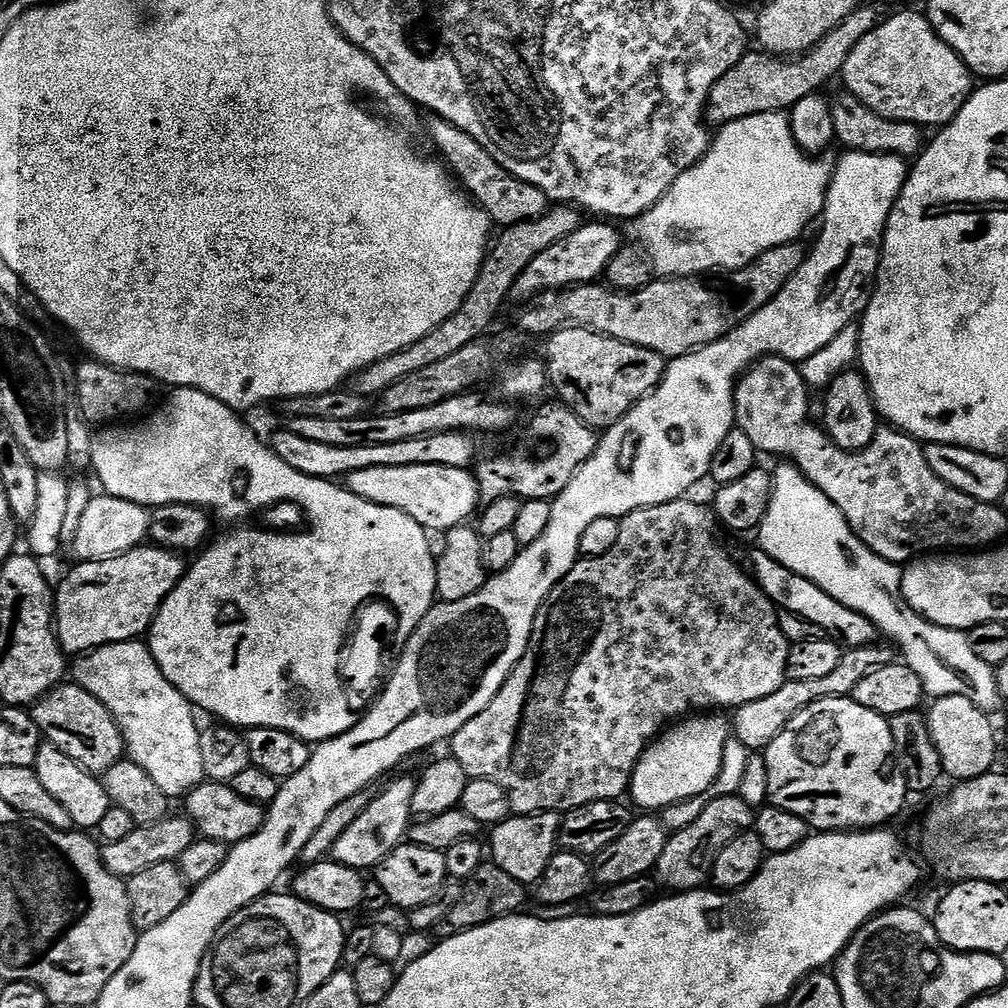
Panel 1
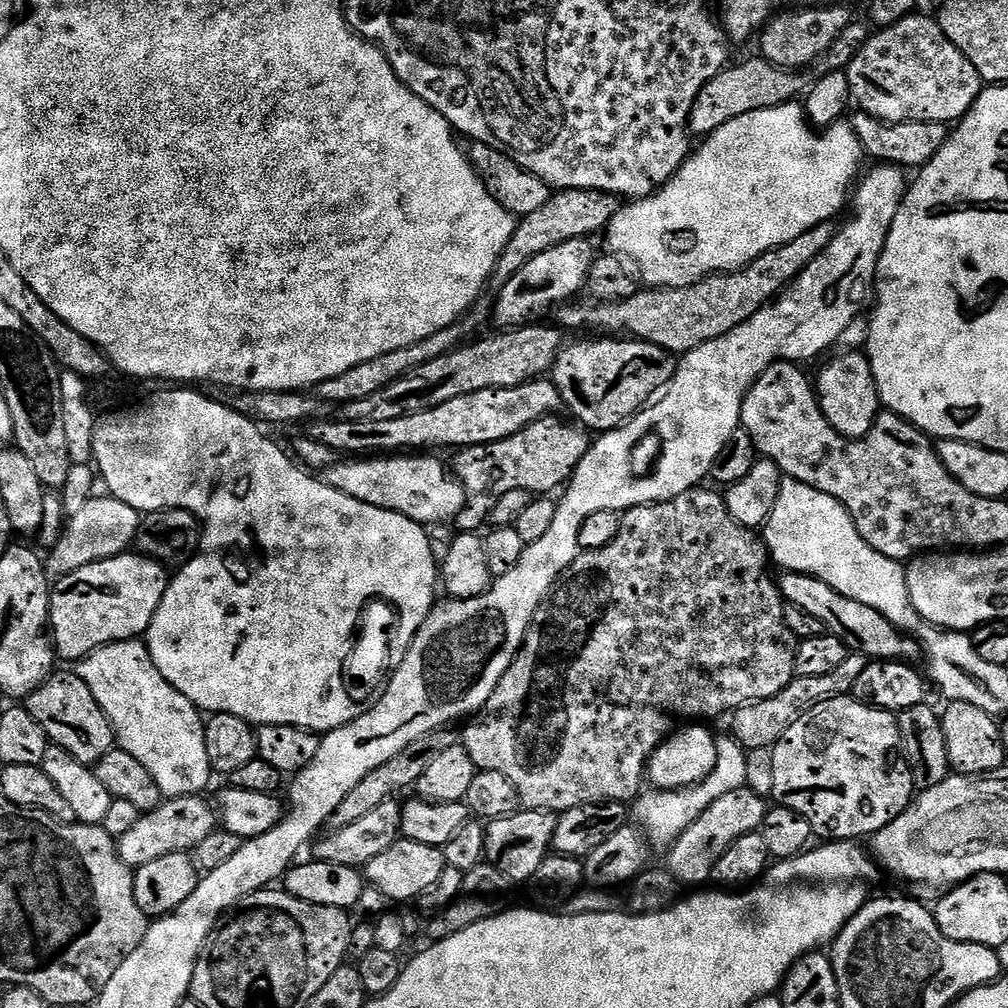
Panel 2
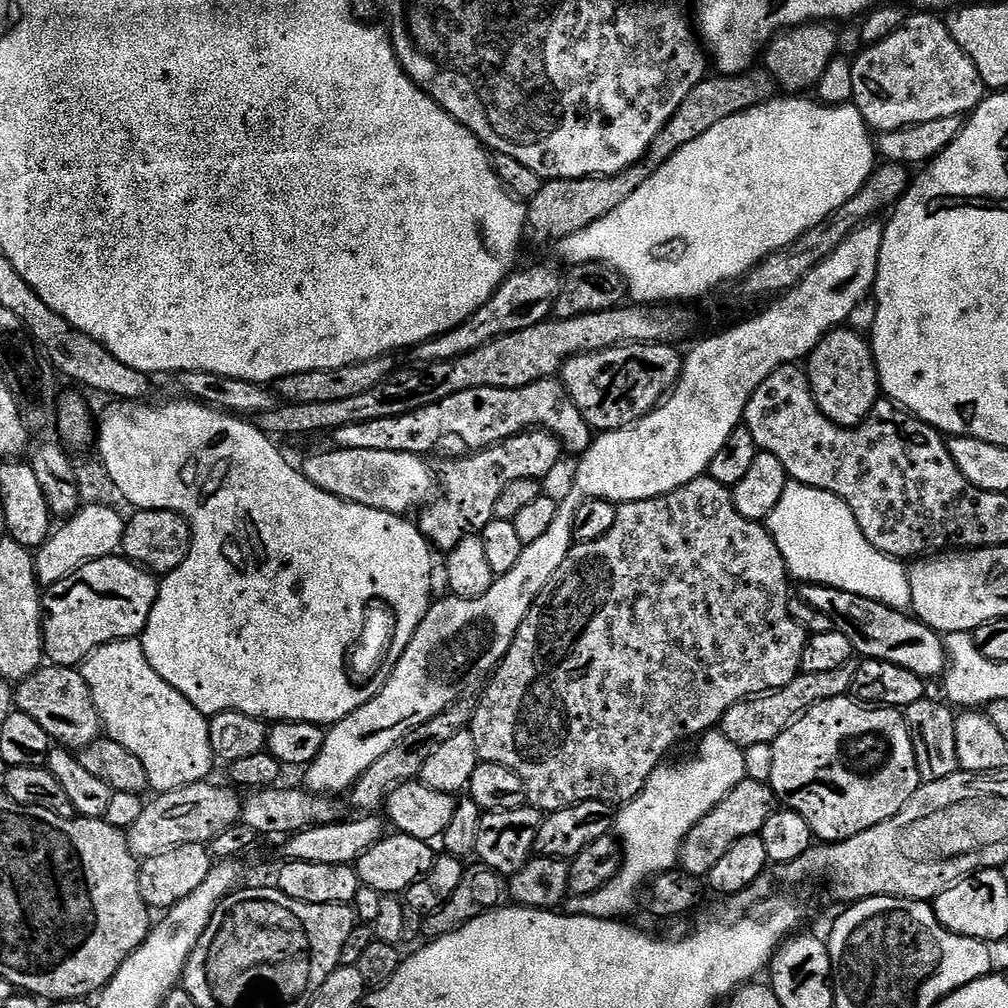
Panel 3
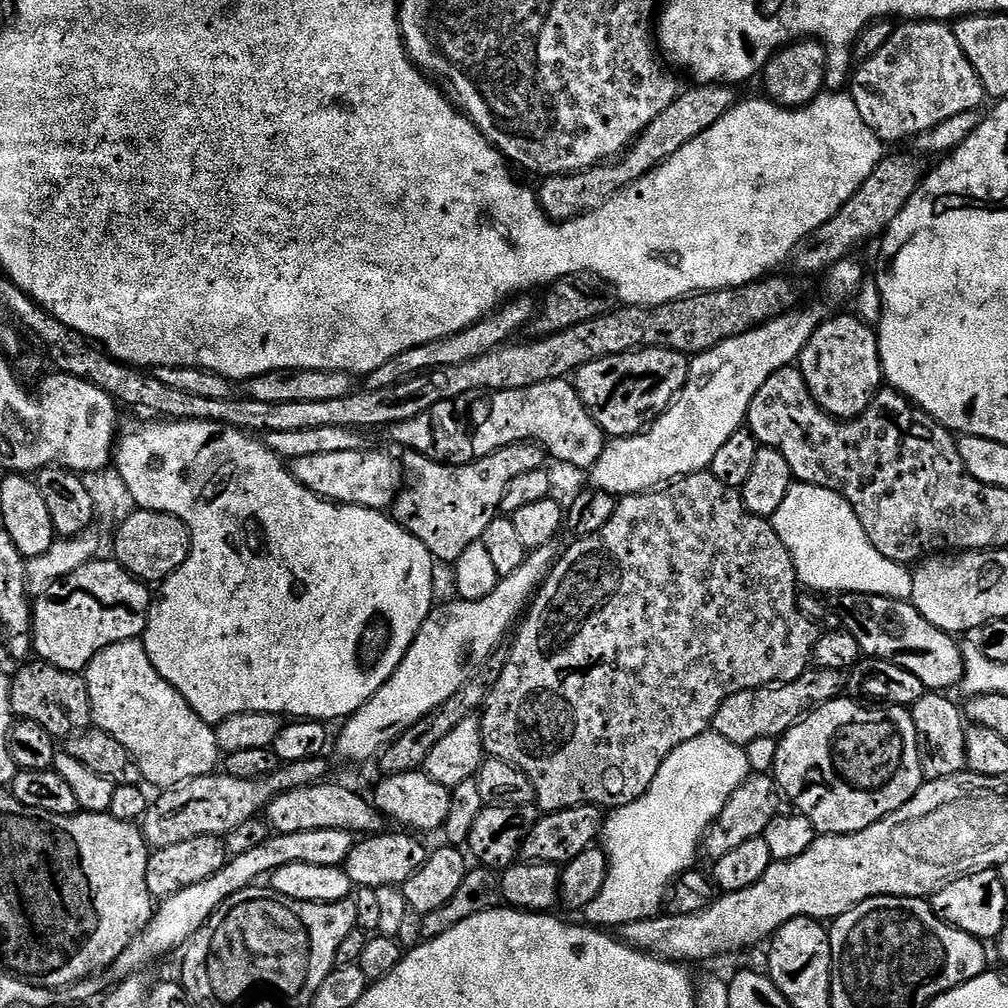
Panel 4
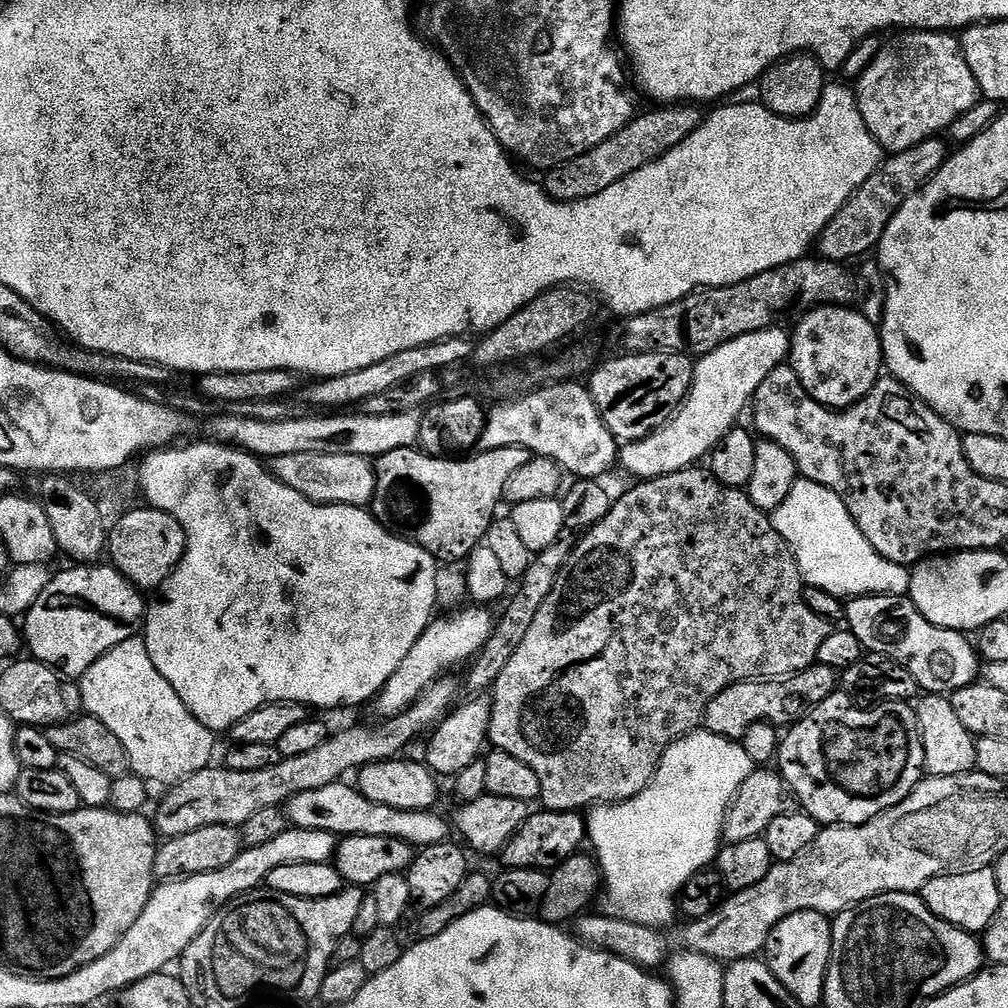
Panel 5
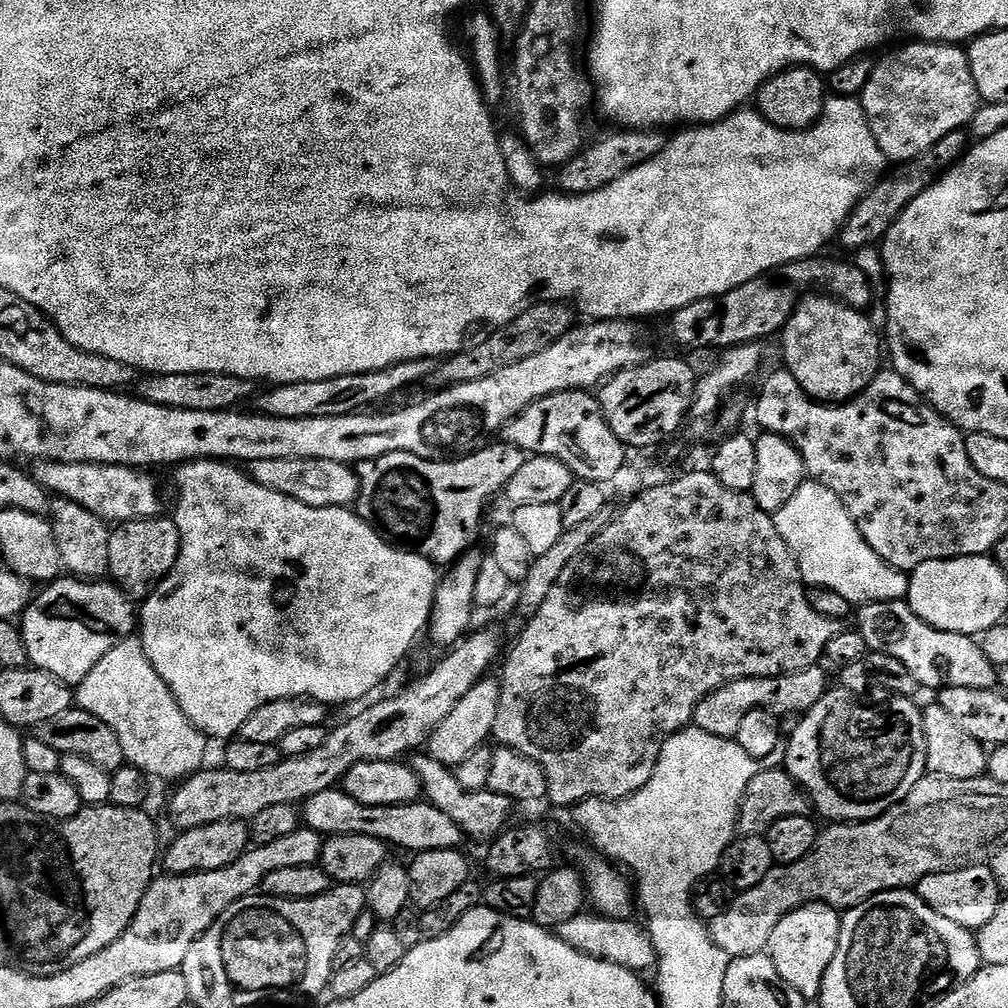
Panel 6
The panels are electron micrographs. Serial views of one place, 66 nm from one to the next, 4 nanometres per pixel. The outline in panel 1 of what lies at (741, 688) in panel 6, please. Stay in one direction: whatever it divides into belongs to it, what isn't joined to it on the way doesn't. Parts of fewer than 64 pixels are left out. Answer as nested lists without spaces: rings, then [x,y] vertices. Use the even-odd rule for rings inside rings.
[[[880,647],[849,648],[845,651],[844,660],[838,662],[838,667],[828,677],[813,678],[810,682],[787,679],[781,688],[774,690],[774,694],[766,694],[766,698],[758,698],[758,702],[746,702],[735,709],[730,720],[734,739],[742,742],[742,746],[746,746],[749,753],[763,753],[764,749],[770,746],[770,742],[774,742],[774,738],[778,738],[778,734],[782,734],[782,730],[786,730],[789,722],[806,706],[825,700],[827,696],[851,696],[854,686],[858,686],[858,682],[862,682],[866,674],[874,674],[874,670],[893,663],[893,649]]]

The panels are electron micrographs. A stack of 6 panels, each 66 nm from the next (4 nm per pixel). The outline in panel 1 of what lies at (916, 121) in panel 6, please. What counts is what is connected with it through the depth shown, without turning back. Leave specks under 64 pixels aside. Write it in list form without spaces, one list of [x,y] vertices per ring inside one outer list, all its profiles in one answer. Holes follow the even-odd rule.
[[[896,12],[892,17],[881,19],[880,25],[858,46],[854,46],[850,58],[846,58],[846,66],[842,73],[843,87],[852,92],[870,110],[882,114],[882,118],[914,122],[921,126],[949,124],[962,110],[962,106],[974,91],[974,77],[962,58],[932,29],[927,15],[920,12]]]

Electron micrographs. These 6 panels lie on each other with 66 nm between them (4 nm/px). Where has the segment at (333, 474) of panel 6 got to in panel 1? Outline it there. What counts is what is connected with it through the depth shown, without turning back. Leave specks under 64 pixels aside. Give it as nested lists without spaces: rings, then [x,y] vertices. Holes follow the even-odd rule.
[[[370,466],[370,470],[354,470],[346,477],[346,486],[358,498],[402,510],[429,533],[445,534],[477,515],[481,507],[480,485],[466,468],[450,466]]]

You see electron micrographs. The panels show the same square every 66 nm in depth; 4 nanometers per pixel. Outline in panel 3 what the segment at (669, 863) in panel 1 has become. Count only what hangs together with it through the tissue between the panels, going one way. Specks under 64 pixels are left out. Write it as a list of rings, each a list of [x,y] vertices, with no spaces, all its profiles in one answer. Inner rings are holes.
[[[747,778],[738,782],[738,786],[734,786],[734,790],[730,790],[730,794],[726,794],[726,798],[722,798],[722,802],[718,802],[718,806],[714,806],[706,818],[702,818],[702,822],[698,822],[690,834],[686,834],[684,845],[680,848],[679,867],[695,876],[707,877],[709,870],[724,857],[734,842],[738,842],[738,838],[759,836],[762,826],[766,826],[766,821],[776,811],[778,801],[771,784]]]

